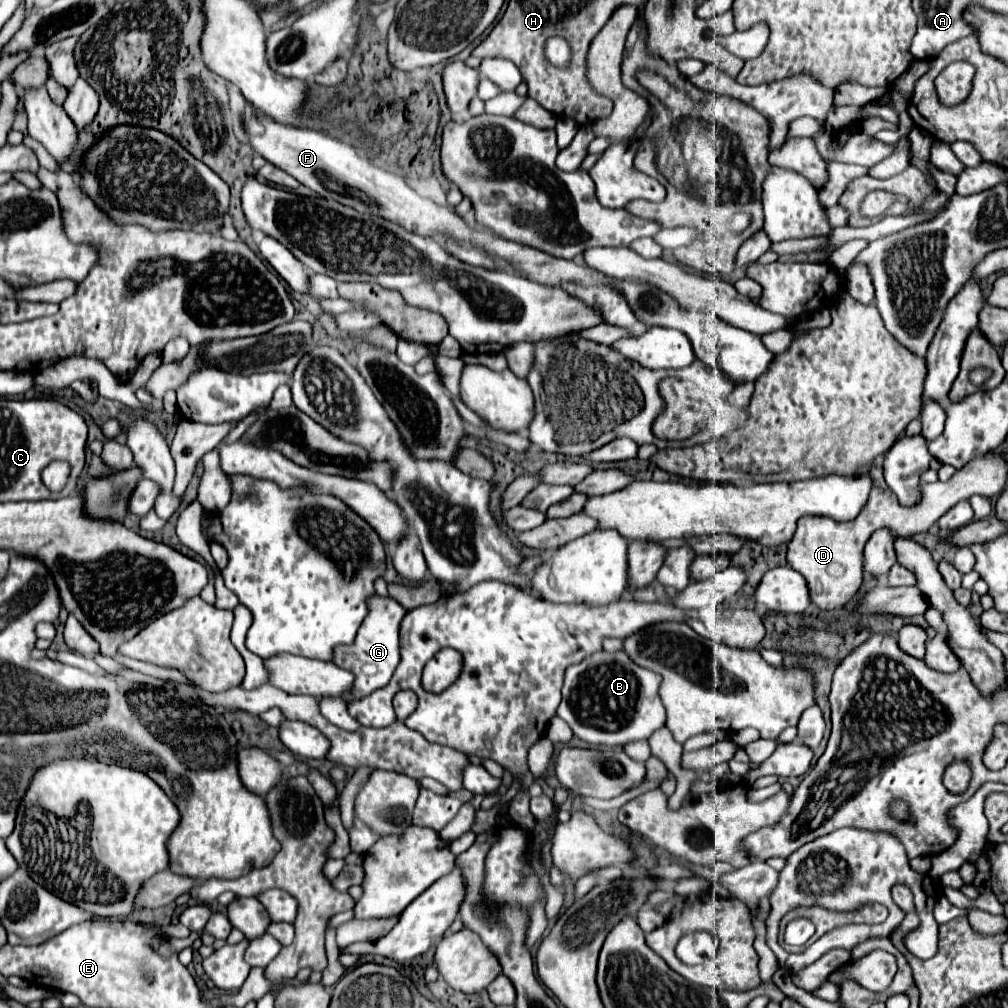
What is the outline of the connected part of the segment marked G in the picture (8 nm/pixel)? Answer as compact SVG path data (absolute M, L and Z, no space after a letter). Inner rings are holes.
M373 594L367 600L367 610L369 610L367 618L363 620L363 626L359 628L355 642L351 642L347 646L335 646L335 654L333 654L333 662L339 668L351 670L351 674L355 674L355 694L351 694L351 698L345 698L347 704L387 686L387 682L391 680L391 676L401 660L401 656L399 656L399 624L407 610L393 598L379 596L379 594Z

